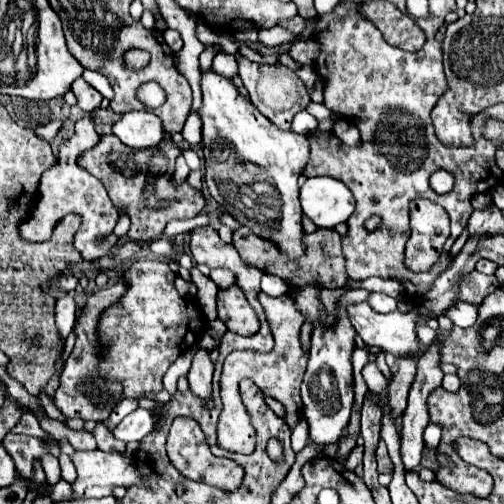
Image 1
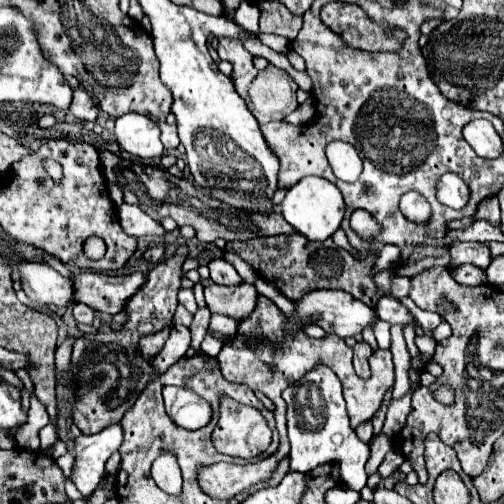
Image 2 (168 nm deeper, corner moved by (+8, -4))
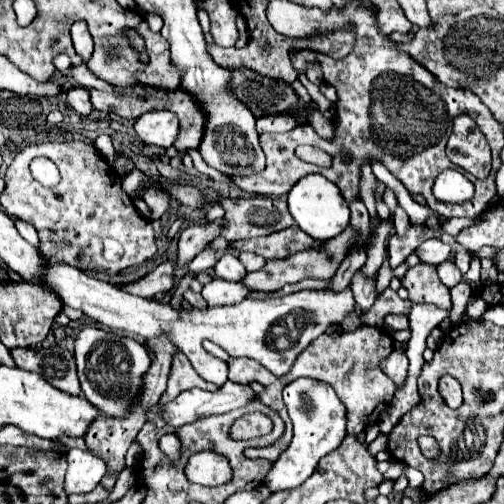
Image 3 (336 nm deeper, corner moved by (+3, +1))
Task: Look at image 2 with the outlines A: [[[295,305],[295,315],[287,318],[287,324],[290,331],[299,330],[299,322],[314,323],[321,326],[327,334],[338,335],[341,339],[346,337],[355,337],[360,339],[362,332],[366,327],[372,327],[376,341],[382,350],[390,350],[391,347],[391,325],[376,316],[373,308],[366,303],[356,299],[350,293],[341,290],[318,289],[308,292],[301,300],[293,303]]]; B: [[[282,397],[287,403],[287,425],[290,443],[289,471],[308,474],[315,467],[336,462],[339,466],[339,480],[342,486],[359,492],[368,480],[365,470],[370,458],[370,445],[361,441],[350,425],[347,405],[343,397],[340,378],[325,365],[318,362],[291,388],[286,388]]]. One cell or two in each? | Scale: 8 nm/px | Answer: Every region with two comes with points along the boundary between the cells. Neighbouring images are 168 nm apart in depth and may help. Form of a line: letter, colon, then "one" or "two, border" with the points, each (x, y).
A: one
B: one

